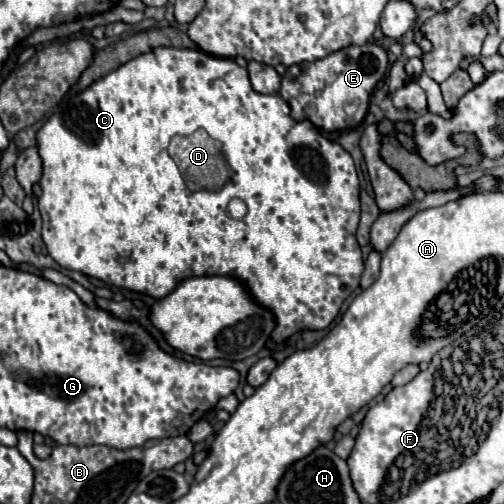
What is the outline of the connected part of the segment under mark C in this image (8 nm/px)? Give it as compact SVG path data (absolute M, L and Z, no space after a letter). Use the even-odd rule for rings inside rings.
M156 48L148 54L142 54L120 68L112 70L104 78L92 82L86 90L78 92L76 96L68 96L66 102L62 102L56 112L46 120L46 124L36 132L38 140L38 154L42 158L42 178L40 178L40 188L42 194L38 198L38 208L42 216L42 240L48 248L48 254L68 270L82 272L86 276L104 280L108 284L116 284L120 288L128 288L140 294L148 294L152 298L164 298L170 294L176 284L184 276L234 276L240 278L242 282L248 284L248 290L252 292L254 300L266 308L272 308L276 316L276 330L272 332L272 338L276 342L286 340L298 330L308 330L308 328L326 328L334 316L338 314L342 302L346 296L350 296L358 284L360 284L360 274L362 274L362 252L360 246L356 244L356 228L360 222L360 198L358 198L358 174L354 168L352 156L336 142L330 142L324 138L308 120L296 122L290 116L288 104L278 96L266 96L258 94L250 80L248 80L248 70L238 66L234 60L228 58L216 58L210 56L202 50L184 50L184 48ZM198 128L204 128L214 140L222 144L222 156L232 168L232 178L226 182L220 190L188 190L184 184L182 174L178 172L176 162L168 156L168 144L172 136L190 136ZM240 198L248 212L244 218L234 220L226 214L226 206L230 200Z

